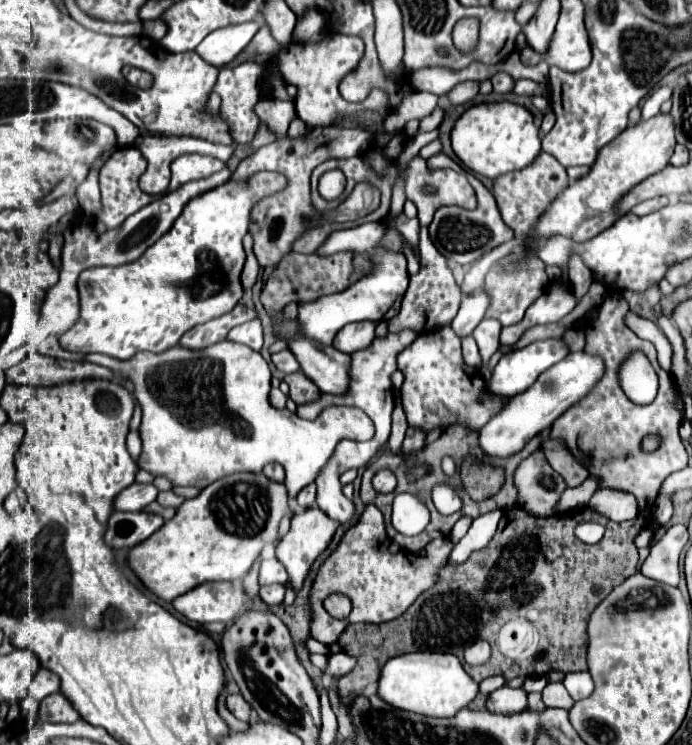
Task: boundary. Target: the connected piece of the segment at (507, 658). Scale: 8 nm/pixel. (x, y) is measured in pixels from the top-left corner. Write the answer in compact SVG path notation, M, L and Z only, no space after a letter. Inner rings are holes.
M519 508L519 512L513 512L505 518L505 528L499 526L497 534L489 542L487 548L483 548L477 554L471 554L467 562L463 564L451 564L447 562L443 570L439 570L437 584L431 590L425 590L413 604L407 614L383 622L383 624L351 624L339 638L339 644L343 650L357 658L357 666L353 672L339 678L339 694L343 698L349 698L351 694L361 694L363 688L371 682L377 682L381 676L381 670L389 658L395 658L405 652L417 652L417 650L429 650L429 652L451 652L461 658L463 662L463 650L473 644L475 640L487 640L491 644L491 658L483 666L467 666L467 674L481 682L487 676L503 674L507 678L515 676L533 676L533 674L547 674L551 670L563 670L563 672L577 672L587 670L587 622L589 614L593 612L593 606L599 604L599 594L593 594L595 586L603 588L603 594L609 594L615 586L627 580L627 576L639 572L637 562L639 554L633 544L639 530L643 530L651 522L647 512L639 512L637 518L629 522L611 522L605 516L595 516L589 508L575 508L565 514L557 514L551 518L531 518L527 510ZM579 522L599 522L605 526L605 536L601 542L589 546L575 538L573 528ZM551 542L559 542L563 546L563 554L549 562L545 558L545 548L551 546ZM499 632L507 632L507 636L501 636Z

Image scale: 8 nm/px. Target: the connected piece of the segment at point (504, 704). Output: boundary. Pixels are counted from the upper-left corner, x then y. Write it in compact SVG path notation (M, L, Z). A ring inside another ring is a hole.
M503 686L489 694L487 710L495 714L517 714L527 708L527 692L523 688Z

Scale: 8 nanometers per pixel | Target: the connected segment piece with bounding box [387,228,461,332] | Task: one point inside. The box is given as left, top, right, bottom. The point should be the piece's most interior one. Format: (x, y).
(432, 300)

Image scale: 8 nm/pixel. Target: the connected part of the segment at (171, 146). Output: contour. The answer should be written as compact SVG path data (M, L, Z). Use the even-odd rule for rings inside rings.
M161 136L161 138L139 138L135 148L143 152L147 158L148 166L144 173L144 181L139 181L143 192L148 194L161 194L167 190L170 183L169 162L181 154L207 154L215 156L221 162L227 162L233 156L233 146L211 144L207 140L199 140L193 136Z

